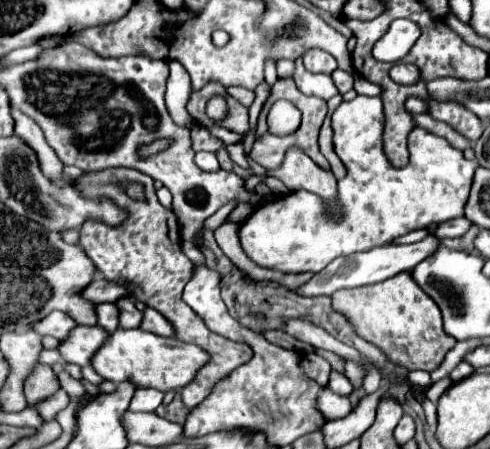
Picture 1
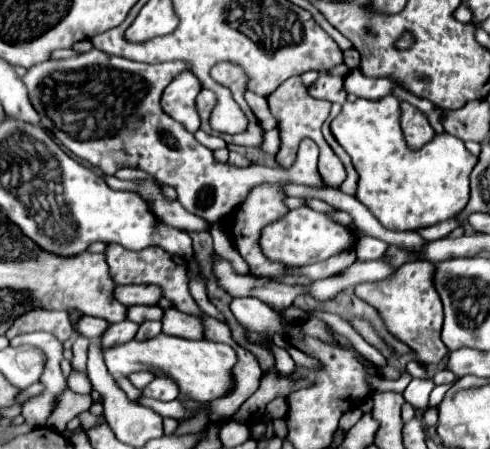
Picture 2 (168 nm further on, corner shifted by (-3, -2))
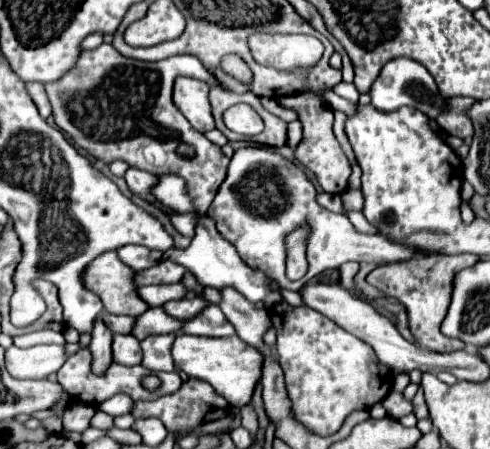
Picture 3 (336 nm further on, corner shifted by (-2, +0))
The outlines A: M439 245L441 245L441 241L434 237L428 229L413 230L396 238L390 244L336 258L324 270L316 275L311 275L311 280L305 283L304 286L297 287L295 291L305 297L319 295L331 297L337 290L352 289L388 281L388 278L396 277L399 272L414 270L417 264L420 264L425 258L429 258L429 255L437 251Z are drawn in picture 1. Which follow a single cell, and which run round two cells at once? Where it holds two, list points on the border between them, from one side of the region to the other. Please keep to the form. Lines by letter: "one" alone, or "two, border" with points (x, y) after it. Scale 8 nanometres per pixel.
A: two, border (430, 234), (414, 243), (391, 243)

